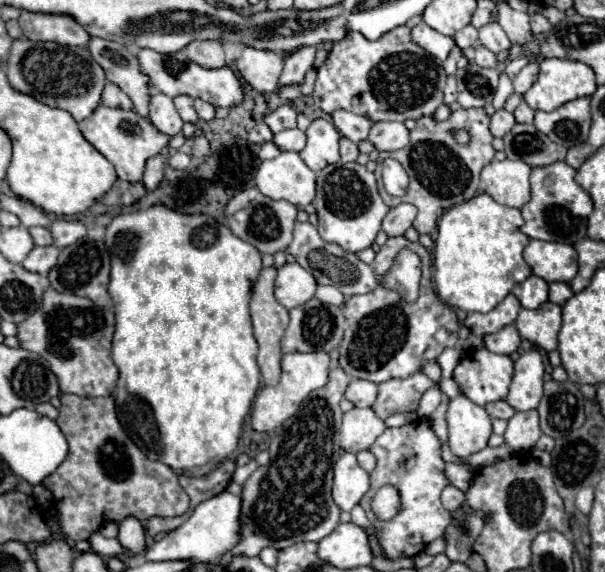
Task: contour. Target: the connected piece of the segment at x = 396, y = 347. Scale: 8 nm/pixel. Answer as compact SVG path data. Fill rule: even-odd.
M404 236L388 238L376 254L372 268L384 276L392 266L396 254L402 248L414 250L422 260L420 298L414 304L406 304L396 292L378 286L374 292L362 296L350 296L342 310L348 320L344 340L340 342L340 368L350 378L364 378L370 382L384 382L390 378L408 378L418 372L428 360L436 360L438 354L458 342L458 318L452 308L438 302L432 286L432 256L420 242L410 242Z

